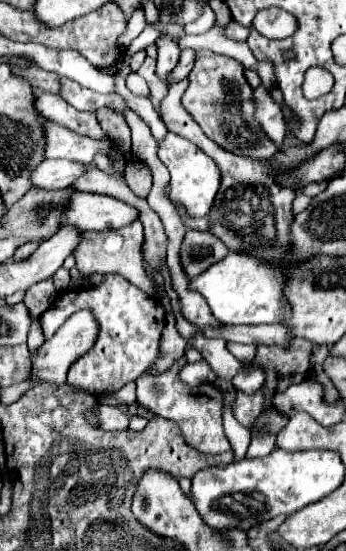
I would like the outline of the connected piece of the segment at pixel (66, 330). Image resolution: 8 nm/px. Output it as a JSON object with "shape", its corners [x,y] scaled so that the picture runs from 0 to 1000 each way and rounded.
{"shape":[[[237,561],[202,572],[202,579],[191,579],[191,586],[162,601],[156,615],[139,615],[104,641],[92,641],[92,677],[87,677],[92,691],[98,695],[162,695],[162,699],[185,695],[202,659],[237,648],[272,626],[277,612],[283,612],[283,583],[260,572],[260,564]]]}

